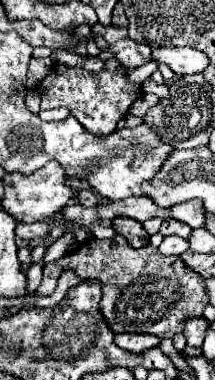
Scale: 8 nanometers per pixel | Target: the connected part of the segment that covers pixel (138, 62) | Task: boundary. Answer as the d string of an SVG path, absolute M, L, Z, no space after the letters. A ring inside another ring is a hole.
M99 23L91 27L91 39L103 37L107 41L107 51L123 65L123 67L141 67L151 59L151 47L145 43L137 43L127 35L125 27L101 27Z

